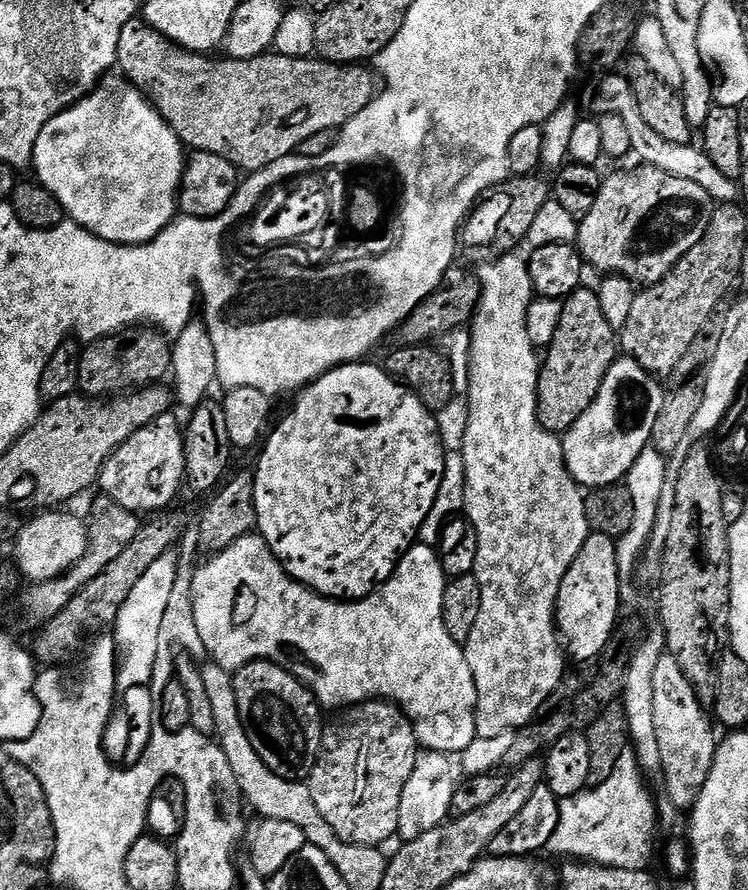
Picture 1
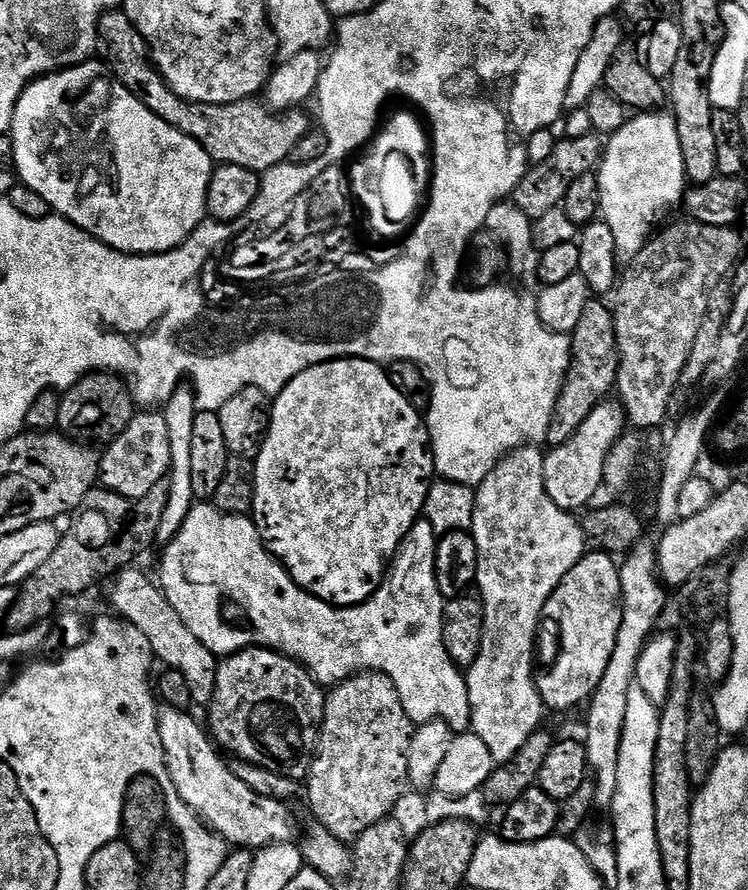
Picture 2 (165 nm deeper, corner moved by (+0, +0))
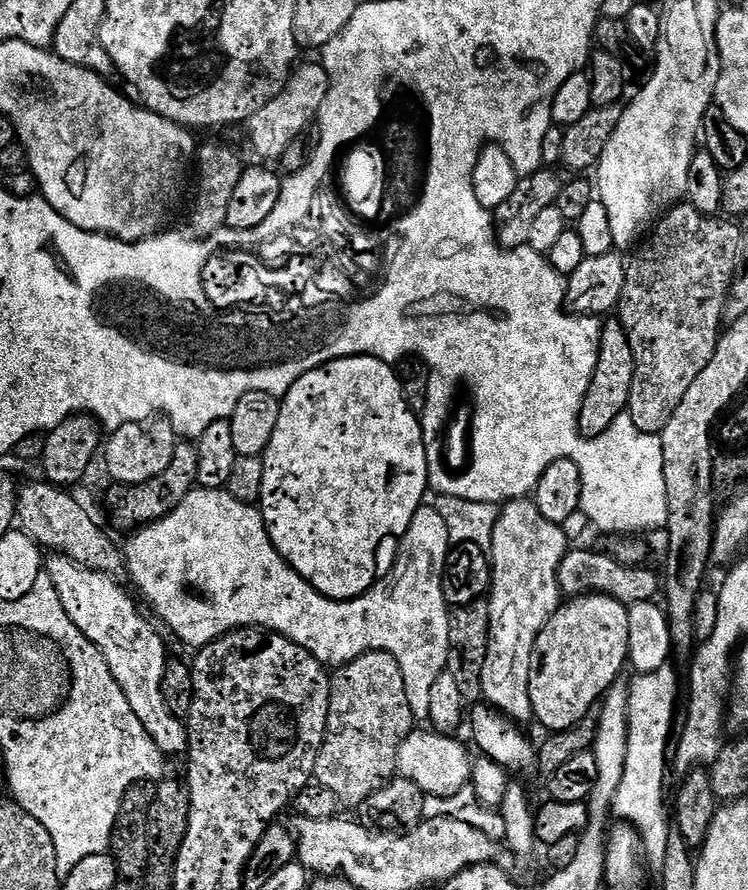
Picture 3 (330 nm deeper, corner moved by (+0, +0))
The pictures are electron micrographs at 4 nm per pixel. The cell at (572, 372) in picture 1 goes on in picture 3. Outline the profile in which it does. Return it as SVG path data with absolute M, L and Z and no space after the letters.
M619 318L608 319L600 325L598 364L594 366L594 378L590 378L590 386L586 390L586 398L582 402L578 418L580 434L585 438L603 436L612 424L625 415L634 382L634 350L630 350L630 338Z

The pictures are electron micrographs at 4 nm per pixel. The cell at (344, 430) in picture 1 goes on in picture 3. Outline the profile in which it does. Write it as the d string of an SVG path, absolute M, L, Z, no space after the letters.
M344 356L340 360L332 360L329 364L323 364L321 368L302 374L302 378L298 378L292 389L280 400L278 426L274 426L274 438L270 438L270 446L264 451L262 459L262 494L258 507L264 516L270 542L276 547L281 558L306 583L317 588L323 596L329 596L331 600L353 600L355 596L363 596L383 573L392 569L398 542L403 540L414 514L425 503L424 491L429 491L430 488L428 455L424 445L421 417L413 412L406 402L397 369L389 361L379 360L376 356Z

